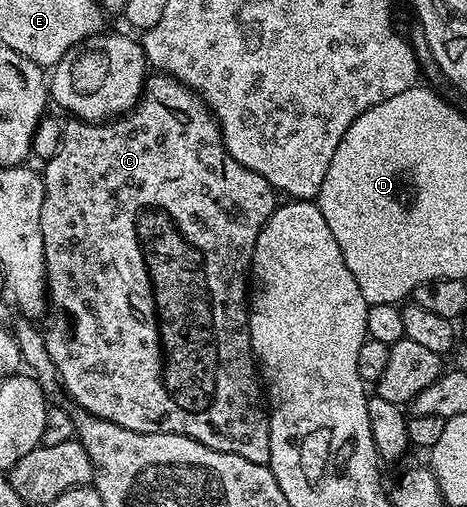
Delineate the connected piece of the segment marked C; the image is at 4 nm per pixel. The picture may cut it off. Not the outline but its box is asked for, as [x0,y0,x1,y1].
[41,73,279,464]

